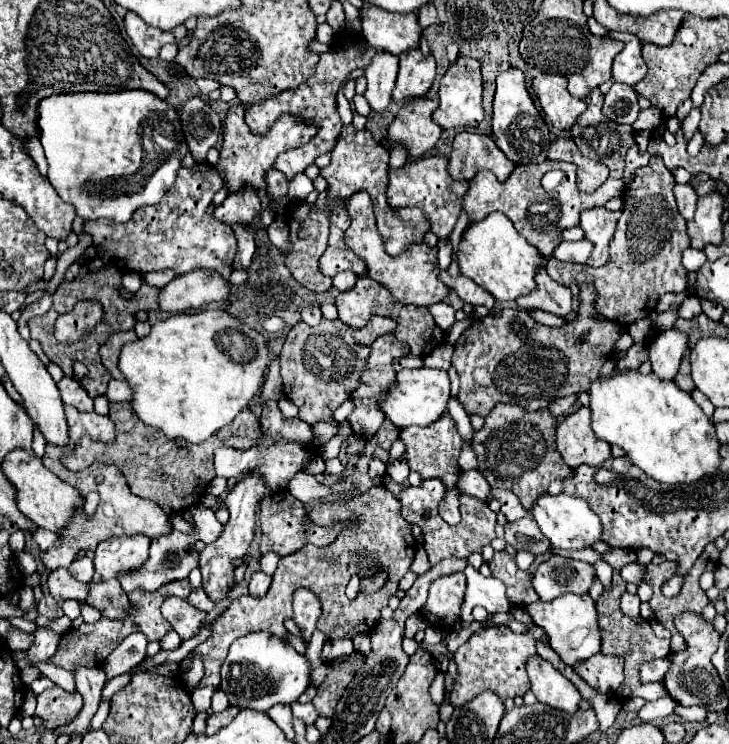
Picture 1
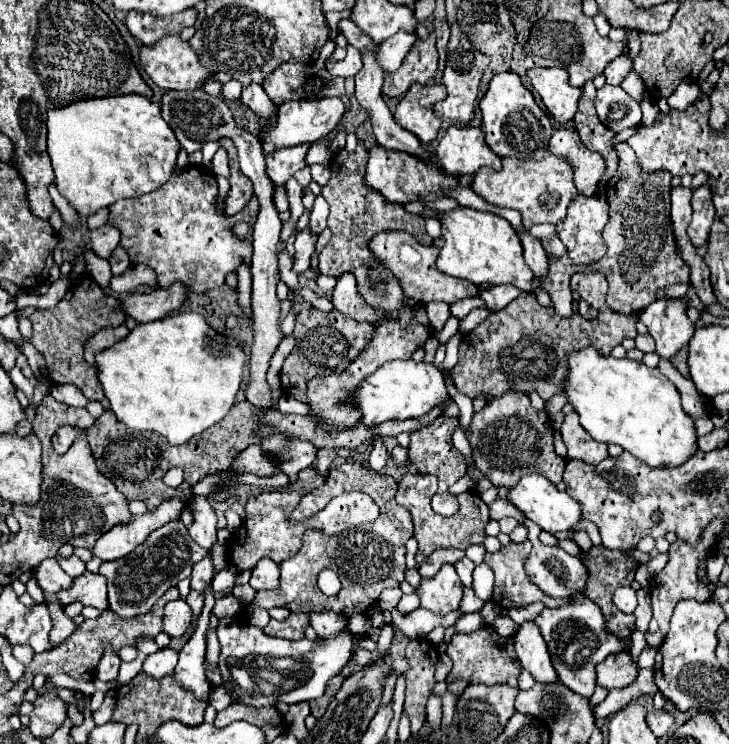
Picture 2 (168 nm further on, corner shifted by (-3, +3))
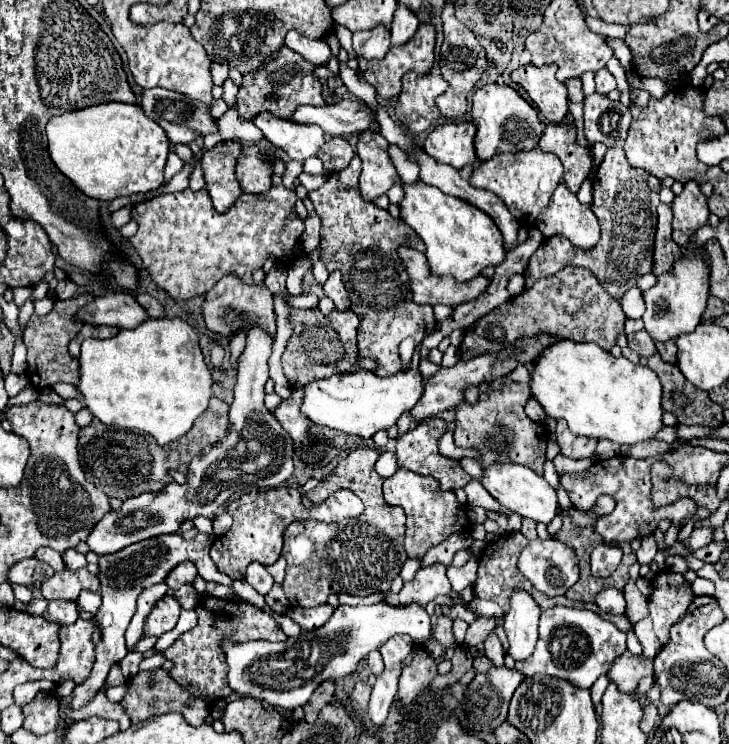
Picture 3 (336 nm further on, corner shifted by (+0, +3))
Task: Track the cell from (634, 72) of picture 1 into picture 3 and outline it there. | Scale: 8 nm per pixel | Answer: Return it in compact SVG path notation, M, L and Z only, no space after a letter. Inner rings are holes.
M606 68L598 70L598 72L596 72L596 92L598 92L598 94L608 94L608 92L612 92L614 88L616 88L614 76L612 76Z

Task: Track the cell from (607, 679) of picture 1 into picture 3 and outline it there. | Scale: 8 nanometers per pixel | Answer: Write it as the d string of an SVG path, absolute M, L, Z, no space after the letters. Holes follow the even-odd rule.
M628 650L616 658L616 664L612 666L612 672L608 672L608 678L618 684L618 690L624 694L634 694L638 688L638 682L644 676L652 676L652 660L646 656L634 656Z

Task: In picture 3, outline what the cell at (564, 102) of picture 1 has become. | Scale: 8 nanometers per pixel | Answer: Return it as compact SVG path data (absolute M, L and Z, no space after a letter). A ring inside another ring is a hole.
M556 64L548 66L522 66L516 68L510 78L514 84L522 86L530 100L536 104L540 114L548 122L562 122L568 114L568 94L562 82L556 80Z

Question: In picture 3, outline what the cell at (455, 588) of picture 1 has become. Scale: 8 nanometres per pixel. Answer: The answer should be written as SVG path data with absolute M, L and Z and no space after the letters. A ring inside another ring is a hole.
M432 564L432 566L420 568L410 582L404 582L398 598L400 598L400 604L418 602L420 606L426 606L430 600L434 600L440 594L450 594L446 566Z

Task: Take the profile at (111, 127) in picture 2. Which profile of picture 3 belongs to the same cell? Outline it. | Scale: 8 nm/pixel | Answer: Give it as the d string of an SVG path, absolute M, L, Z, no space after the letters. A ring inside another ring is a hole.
M108 102L98 104L92 108L82 108L70 114L62 114L56 118L50 118L46 124L46 136L48 136L48 152L58 166L58 170L68 176L84 194L110 202L118 196L130 196L130 194L142 194L156 190L164 184L164 164L168 156L168 136L164 136L164 130L144 116L142 108L138 104L120 104L120 102Z

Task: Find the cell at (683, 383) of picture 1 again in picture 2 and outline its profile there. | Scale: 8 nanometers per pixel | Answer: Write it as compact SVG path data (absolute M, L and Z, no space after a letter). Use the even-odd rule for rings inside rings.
M687 348L679 350L679 354L675 354L675 356L671 358L671 364L673 364L685 378L689 378L689 368L687 368Z

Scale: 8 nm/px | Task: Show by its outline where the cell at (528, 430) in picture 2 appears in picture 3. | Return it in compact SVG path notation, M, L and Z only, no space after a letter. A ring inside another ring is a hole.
M510 382L500 390L486 392L478 396L476 404L468 404L462 400L456 406L454 418L454 444L460 448L476 448L482 454L482 464L494 462L514 462L532 468L536 474L542 474L544 452L546 452L546 430L542 424L530 420L524 414L524 406L528 402L530 388L526 384Z

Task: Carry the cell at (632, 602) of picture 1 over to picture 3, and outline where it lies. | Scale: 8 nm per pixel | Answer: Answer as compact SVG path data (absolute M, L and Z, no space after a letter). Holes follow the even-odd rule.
M604 588L596 594L596 606L602 610L602 612L608 612L608 614L624 614L626 610L626 600L624 600L624 594L622 590L616 590L616 588Z

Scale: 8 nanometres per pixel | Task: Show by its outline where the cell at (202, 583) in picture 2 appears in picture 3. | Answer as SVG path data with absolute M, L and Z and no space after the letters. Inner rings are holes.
M182 562L182 564L178 564L178 566L166 576L164 582L166 582L172 590L178 590L182 584L192 584L194 578L196 578L196 574L198 574L198 570L196 570L196 566L194 566L192 562Z

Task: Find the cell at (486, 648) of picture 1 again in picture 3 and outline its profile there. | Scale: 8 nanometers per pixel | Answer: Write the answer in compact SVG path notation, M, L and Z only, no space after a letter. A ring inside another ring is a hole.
M438 616L438 622L432 628L432 638L436 638L444 648L454 646L456 640L454 640L454 634L452 634L452 620L446 618L446 616Z

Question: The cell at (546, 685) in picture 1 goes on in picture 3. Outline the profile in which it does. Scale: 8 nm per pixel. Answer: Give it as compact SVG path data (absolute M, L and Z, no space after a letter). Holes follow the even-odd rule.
M514 588L510 596L510 610L506 612L502 624L510 640L508 652L514 660L524 660L532 654L538 636L538 616L540 606L536 604L536 600L528 592Z

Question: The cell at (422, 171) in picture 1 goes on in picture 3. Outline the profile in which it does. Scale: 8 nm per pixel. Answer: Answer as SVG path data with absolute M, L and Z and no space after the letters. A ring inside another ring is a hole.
M362 132L356 142L356 152L362 160L360 192L364 200L374 200L390 190L398 180L398 172L386 152L386 138L380 132Z

